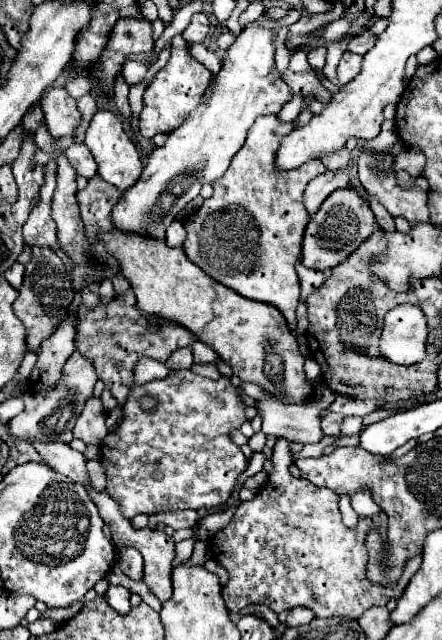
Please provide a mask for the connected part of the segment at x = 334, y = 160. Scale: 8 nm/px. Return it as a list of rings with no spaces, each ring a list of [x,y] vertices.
[[[341,147],[341,151],[335,151],[333,155],[323,155],[321,157],[321,163],[327,167],[327,169],[343,169],[345,163],[349,163],[351,159],[351,151],[347,147]]]

